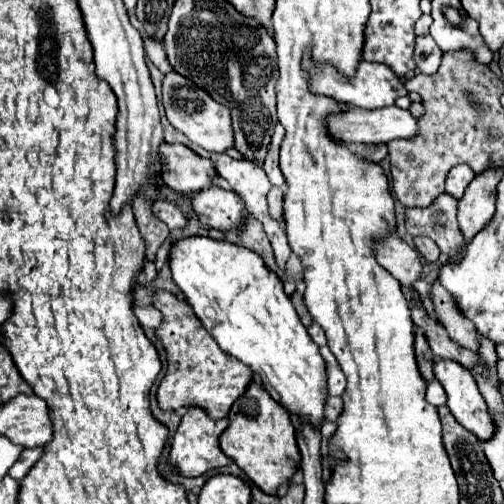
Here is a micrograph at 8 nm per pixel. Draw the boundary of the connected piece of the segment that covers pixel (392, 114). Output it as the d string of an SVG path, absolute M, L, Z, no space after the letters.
M385 106L385 108L377 108L377 110L349 108L347 112L329 118L327 126L329 126L329 134L335 140L341 140L341 142L347 142L347 144L351 144L351 142L387 144L391 140L403 140L403 138L409 140L409 138L415 138L415 134L419 134L417 118L409 110L403 110L399 106Z

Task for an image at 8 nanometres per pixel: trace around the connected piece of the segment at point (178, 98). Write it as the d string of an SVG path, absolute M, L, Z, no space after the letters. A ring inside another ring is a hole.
M177 72L167 74L163 80L163 106L167 120L201 148L209 152L227 152L229 148L233 148L235 140L233 140L233 126L227 106L215 102L211 96L205 94L205 90L199 90Z

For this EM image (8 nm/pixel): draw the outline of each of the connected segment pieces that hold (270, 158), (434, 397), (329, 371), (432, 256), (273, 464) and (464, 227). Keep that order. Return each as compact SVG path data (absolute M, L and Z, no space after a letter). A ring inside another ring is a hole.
M277 124L275 126L275 132L271 136L271 144L269 144L269 150L267 150L267 158L263 160L263 168L267 172L267 178L273 186L283 186L285 180L283 180L283 174L279 170L279 146L281 146L281 140L283 140L283 126Z
M433 380L429 386L427 386L427 400L433 404L433 406L443 406L445 404L445 390L443 386Z
M327 346L321 348L321 356L325 360L325 374L327 374L327 392L331 396L341 396L345 390L345 374L339 368L339 364L335 362L335 356L331 354L331 350Z
M415 236L413 238L415 248L419 250L419 254L427 260L427 262L435 262L439 258L439 248L435 246L435 242L431 242L427 236Z
M255 380L247 392L233 404L229 412L229 428L221 434L221 450L247 474L247 478L269 496L277 496L279 488L291 482L297 472L293 460L301 460L301 452L295 442L295 426L291 416L279 402L275 402L267 390Z
M487 170L487 174L475 176L467 186L465 196L459 200L459 226L469 242L495 214L495 190L503 176L503 170Z

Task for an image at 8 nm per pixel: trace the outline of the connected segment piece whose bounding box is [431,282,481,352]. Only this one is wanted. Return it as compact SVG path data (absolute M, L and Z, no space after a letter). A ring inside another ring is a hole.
M439 282L433 284L431 298L433 298L433 304L435 304L437 316L443 322L451 340L457 342L459 346L467 348L467 350L477 352L481 344L479 344L479 338L477 338L477 332L475 332L471 320L463 318L463 314L455 306L455 300L451 298L451 294L447 294L447 290L443 290L443 286Z

